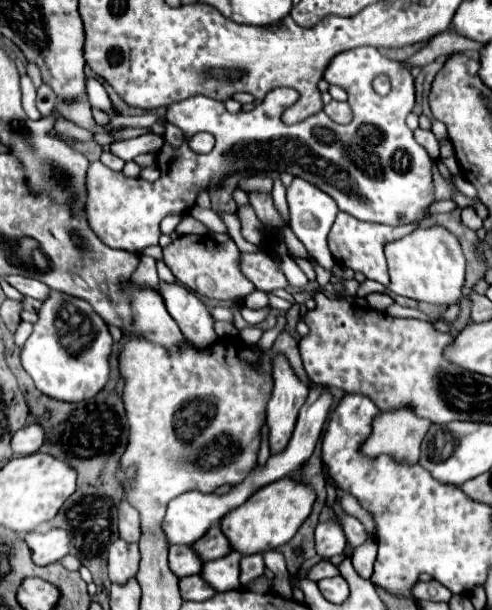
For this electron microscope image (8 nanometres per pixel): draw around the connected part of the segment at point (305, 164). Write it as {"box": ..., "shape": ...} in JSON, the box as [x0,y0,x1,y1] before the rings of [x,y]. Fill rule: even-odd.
{"box":[87,47,435,253],"shape":[[[355,47],[349,51],[339,53],[325,69],[323,79],[331,85],[339,85],[349,93],[349,105],[353,109],[353,121],[349,125],[333,123],[323,111],[295,123],[285,125],[281,115],[287,107],[291,107],[298,100],[299,94],[291,88],[277,88],[267,93],[267,97],[253,109],[251,113],[239,111],[229,113],[221,101],[195,95],[181,102],[173,103],[167,108],[166,120],[179,127],[186,137],[193,137],[199,131],[209,131],[215,137],[215,149],[207,155],[195,153],[189,143],[185,141],[179,149],[173,149],[165,145],[157,155],[157,165],[161,171],[161,177],[150,183],[139,178],[125,177],[122,172],[116,172],[101,163],[100,160],[90,163],[87,171],[87,221],[91,229],[97,233],[97,237],[109,245],[111,249],[141,253],[149,245],[157,245],[161,231],[159,223],[165,215],[181,211],[187,213],[197,199],[197,193],[201,189],[209,189],[213,183],[217,183],[223,175],[231,173],[291,173],[307,179],[309,183],[315,183],[319,189],[327,191],[339,205],[341,211],[347,211],[359,221],[367,223],[383,223],[383,225],[409,225],[419,223],[427,217],[429,205],[435,201],[435,189],[433,185],[433,169],[431,169],[431,157],[427,151],[415,141],[413,131],[405,125],[405,117],[411,113],[415,105],[415,89],[413,89],[413,77],[409,69],[405,69],[399,61],[391,61],[383,57],[375,47]],[[377,75],[387,75],[391,81],[389,95],[381,97],[373,89],[373,79]]]}

